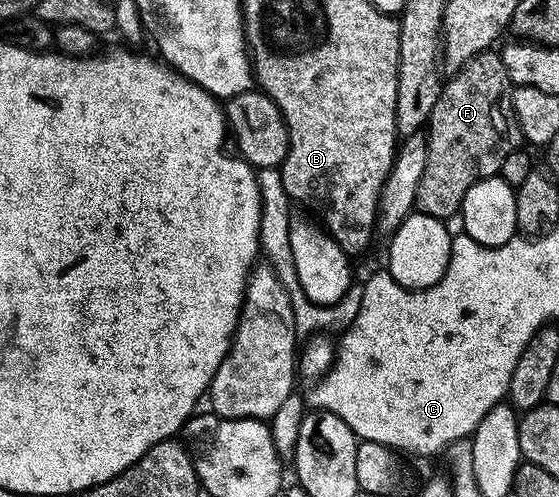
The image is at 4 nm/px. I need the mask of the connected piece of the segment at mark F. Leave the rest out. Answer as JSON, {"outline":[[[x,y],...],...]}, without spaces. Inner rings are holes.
{"outline":[[[495,51],[478,53],[444,84],[425,129],[427,158],[415,196],[418,212],[440,219],[448,219],[447,217],[453,216],[454,213],[456,216],[465,199],[465,191],[469,191],[473,183],[499,174],[501,163],[505,163],[505,155],[521,148],[524,144],[523,132],[511,106],[512,89],[511,76],[507,73],[502,56]]]}

